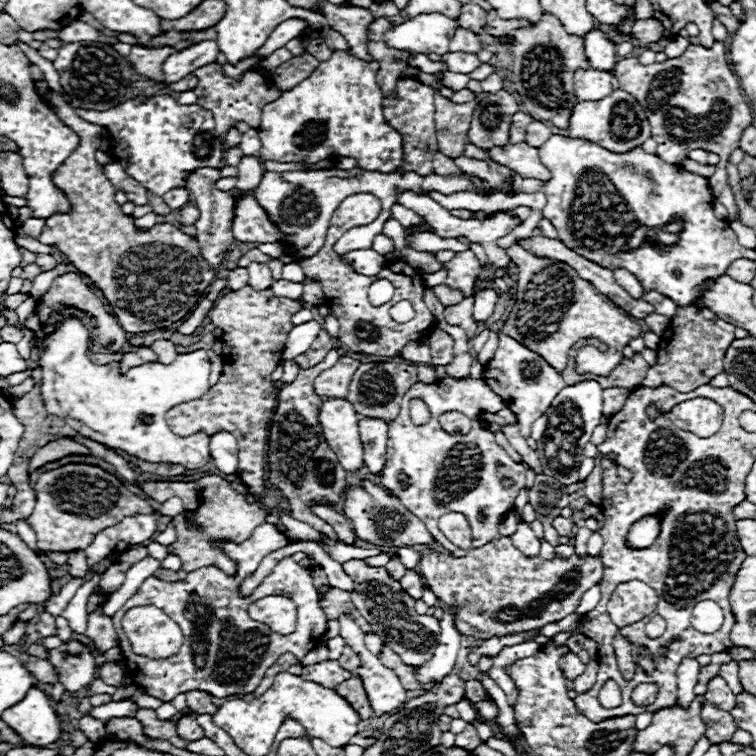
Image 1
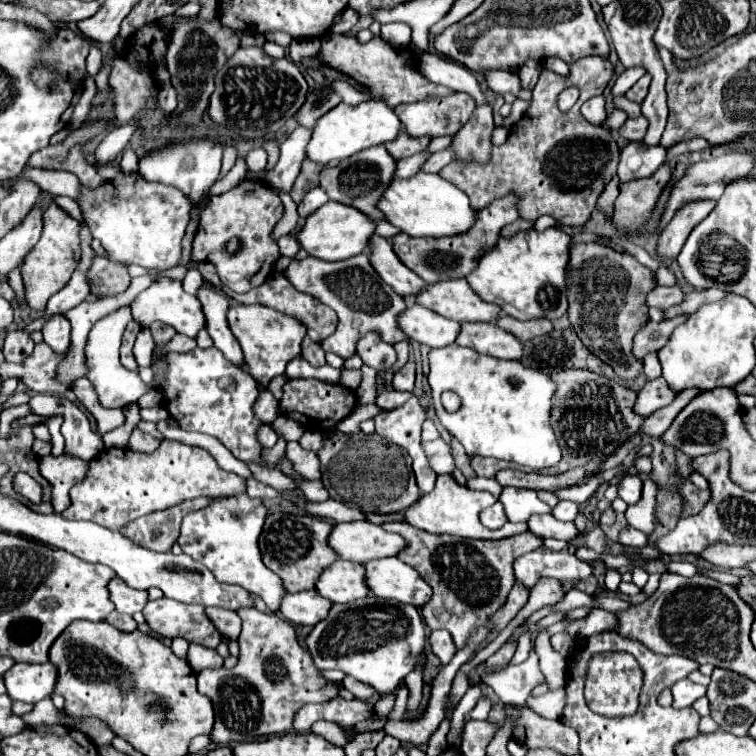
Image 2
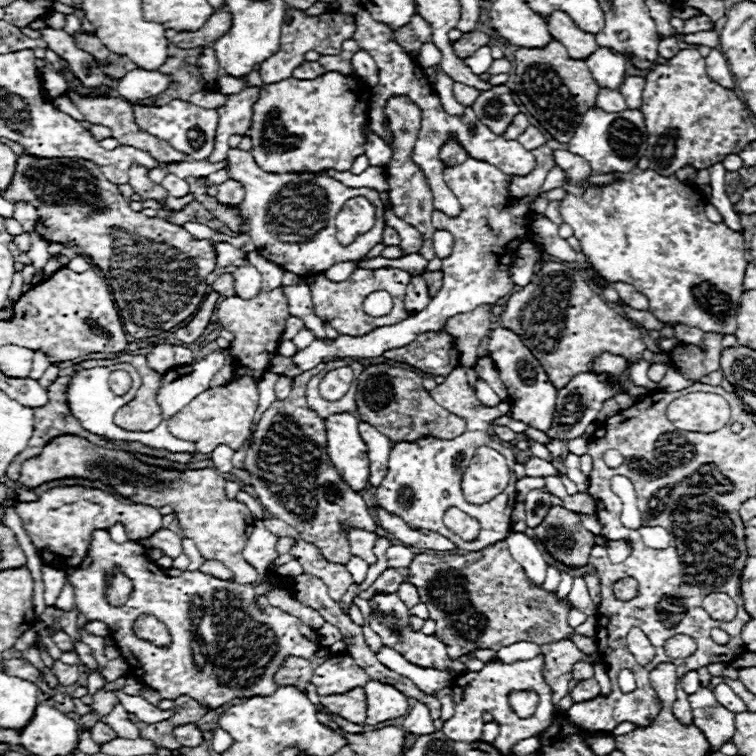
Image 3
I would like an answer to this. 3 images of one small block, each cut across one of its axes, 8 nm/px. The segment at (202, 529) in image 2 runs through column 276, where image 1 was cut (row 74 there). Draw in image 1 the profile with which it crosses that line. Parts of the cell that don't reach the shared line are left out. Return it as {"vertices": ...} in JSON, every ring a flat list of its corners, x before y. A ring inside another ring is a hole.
{"vertices":[[594,68,576,70,574,76,574,90,578,100,602,100,604,96,612,94,612,74,600,72]]}

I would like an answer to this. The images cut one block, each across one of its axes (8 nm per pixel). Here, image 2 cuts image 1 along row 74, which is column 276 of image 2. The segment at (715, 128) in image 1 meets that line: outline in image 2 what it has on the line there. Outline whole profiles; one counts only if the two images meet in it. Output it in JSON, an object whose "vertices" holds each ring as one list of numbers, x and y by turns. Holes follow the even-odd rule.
{"vertices":[[254,608,240,610,238,616,242,618,242,634,238,638,240,656,234,668,208,668,198,672,198,692,206,694,214,704,216,724,210,734,210,742,216,746,226,746,230,742,252,742,264,736,278,736,288,734,292,730,294,714,308,702,326,702,338,696,340,682,326,680,318,668,314,668,310,652,300,646,294,626,284,620,282,616,268,616]]}

